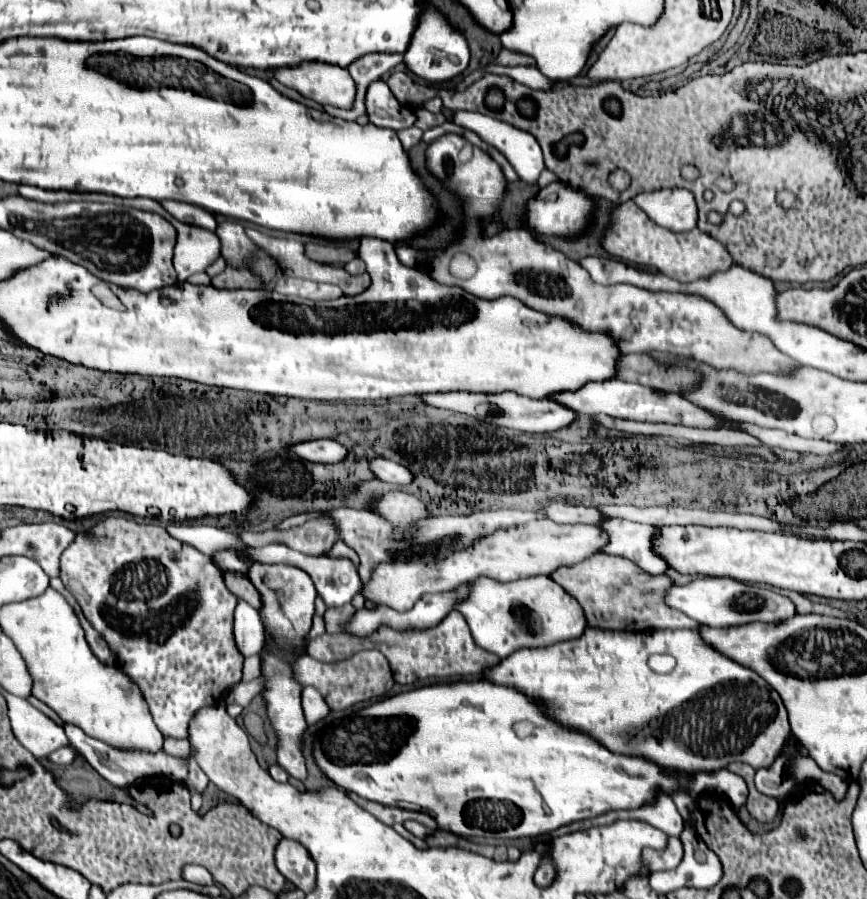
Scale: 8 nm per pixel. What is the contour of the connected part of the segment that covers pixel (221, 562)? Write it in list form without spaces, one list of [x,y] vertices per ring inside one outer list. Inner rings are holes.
[[[225,550],[225,552],[219,552],[213,556],[215,564],[225,572],[225,570],[233,570],[233,572],[241,572],[245,574],[245,564],[237,558],[237,554],[233,550]]]

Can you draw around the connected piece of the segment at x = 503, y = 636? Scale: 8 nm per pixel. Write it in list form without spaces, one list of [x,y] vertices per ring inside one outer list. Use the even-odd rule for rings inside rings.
[[[545,574],[515,582],[479,578],[471,596],[461,602],[457,610],[465,616],[473,640],[499,658],[507,658],[519,648],[545,648],[563,640],[579,638],[587,628],[583,608],[571,598],[571,594],[567,594],[567,590],[563,590],[563,586]]]

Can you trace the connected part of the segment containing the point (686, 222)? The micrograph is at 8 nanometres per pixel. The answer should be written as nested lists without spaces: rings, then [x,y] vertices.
[[[653,190],[633,198],[659,226],[671,232],[687,232],[697,226],[697,206],[689,190]]]

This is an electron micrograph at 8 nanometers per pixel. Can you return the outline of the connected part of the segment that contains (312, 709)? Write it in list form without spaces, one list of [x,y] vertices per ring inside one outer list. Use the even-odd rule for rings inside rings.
[[[307,686],[303,690],[303,710],[305,710],[305,720],[309,724],[317,724],[331,712],[325,698],[319,694],[319,690],[315,690],[315,686]]]

